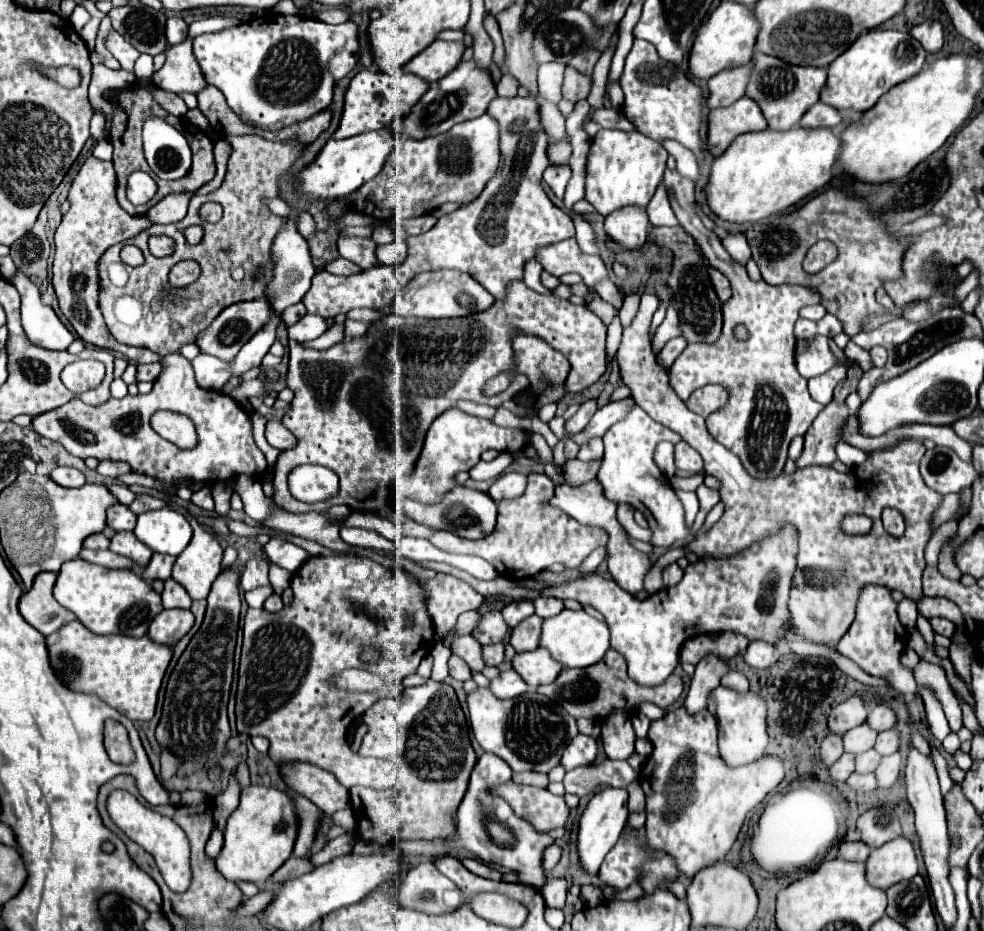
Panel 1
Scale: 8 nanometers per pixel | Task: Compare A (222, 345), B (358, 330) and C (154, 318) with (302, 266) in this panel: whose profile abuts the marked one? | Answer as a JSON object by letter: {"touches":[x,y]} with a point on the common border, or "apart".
{"A":{"touches":[270,304]},"B":"apart","C":{"touches":[271,254]}}

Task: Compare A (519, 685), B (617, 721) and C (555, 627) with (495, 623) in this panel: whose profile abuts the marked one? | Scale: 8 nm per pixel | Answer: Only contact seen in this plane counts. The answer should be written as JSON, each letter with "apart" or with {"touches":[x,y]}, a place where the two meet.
{"A":"apart","B":"apart","C":"apart"}

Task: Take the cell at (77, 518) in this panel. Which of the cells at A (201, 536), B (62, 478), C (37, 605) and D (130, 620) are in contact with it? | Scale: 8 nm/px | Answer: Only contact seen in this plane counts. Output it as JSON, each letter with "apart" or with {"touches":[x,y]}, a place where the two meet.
{"A":"apart","B":{"touches":[64,486]},"C":{"touches":[38,574]},"D":{"touches":[66,561]}}

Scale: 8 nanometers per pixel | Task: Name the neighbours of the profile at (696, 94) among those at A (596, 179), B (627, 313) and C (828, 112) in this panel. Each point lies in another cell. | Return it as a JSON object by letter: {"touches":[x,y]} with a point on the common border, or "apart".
{"A":{"touches":[648,137]},"B":"apart","C":"apart"}

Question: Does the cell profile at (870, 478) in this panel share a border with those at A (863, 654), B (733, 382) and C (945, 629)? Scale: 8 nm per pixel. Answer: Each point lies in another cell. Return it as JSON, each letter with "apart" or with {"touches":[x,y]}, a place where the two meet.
{"A":{"touches":[855,605]},"B":{"touches":[737,456]},"C":"apart"}

